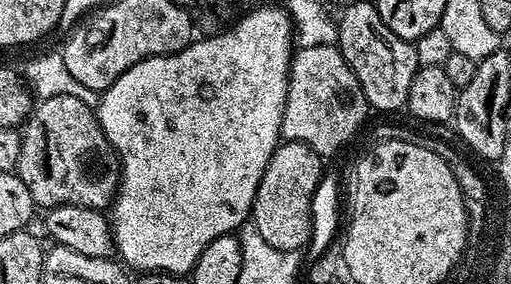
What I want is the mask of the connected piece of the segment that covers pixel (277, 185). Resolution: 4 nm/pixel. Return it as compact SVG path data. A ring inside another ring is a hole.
M282 141L272 159L268 159L268 167L264 167L260 187L254 196L252 223L272 247L298 253L310 244L312 199L324 172L322 165L323 158L312 151L312 147L295 141Z

